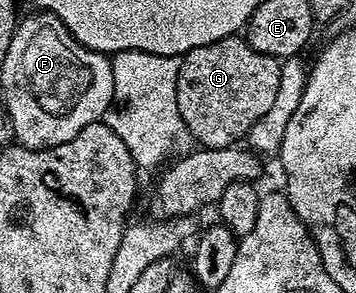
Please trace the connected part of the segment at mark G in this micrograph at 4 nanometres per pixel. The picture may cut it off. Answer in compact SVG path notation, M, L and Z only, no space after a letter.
M241 35L224 37L184 54L179 67L177 98L179 115L183 115L190 138L206 149L244 142L256 120L276 103L281 69L278 58L255 51Z

